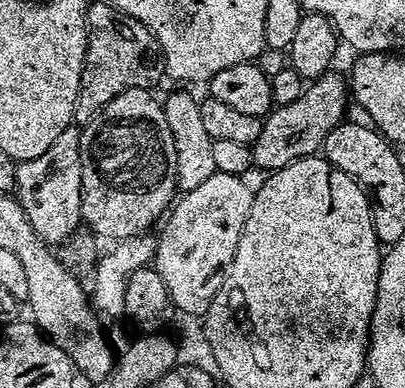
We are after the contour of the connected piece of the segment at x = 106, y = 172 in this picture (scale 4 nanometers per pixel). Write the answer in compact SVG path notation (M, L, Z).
M144 88L124 90L124 94L116 94L108 106L94 113L81 129L82 219L85 227L103 241L117 242L143 235L154 223L157 225L175 203L179 191L176 146L172 142L172 130L168 130L168 118L164 118L162 104L154 94Z

